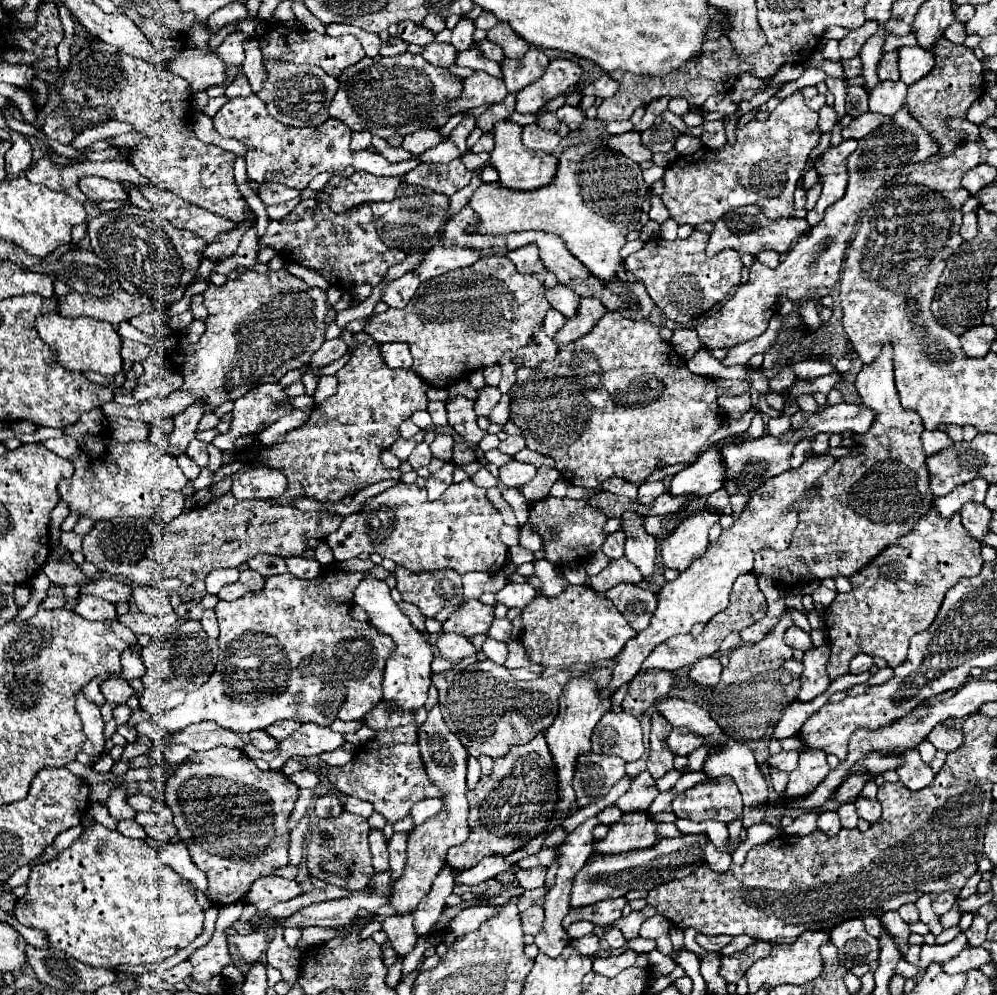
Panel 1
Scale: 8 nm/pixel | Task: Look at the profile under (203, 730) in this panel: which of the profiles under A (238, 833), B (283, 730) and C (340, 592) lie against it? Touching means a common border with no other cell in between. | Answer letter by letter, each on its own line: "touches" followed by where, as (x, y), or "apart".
A: touches (219, 745)
B: apart
C: touches (207, 720)

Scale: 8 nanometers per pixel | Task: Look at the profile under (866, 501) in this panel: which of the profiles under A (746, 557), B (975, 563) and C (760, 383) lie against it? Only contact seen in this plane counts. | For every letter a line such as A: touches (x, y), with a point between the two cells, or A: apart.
A: touches (817, 484)
B: touches (891, 544)
C: apart

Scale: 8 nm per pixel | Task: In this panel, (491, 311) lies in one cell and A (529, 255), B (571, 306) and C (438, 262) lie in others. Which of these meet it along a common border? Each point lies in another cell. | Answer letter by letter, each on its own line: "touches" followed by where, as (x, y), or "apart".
A: touches (518, 269)
B: touches (547, 300)
C: touches (450, 271)

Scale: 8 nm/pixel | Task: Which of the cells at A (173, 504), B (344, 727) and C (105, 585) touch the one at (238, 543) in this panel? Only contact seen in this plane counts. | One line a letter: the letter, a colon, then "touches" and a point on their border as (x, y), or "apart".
A: touches (174, 517)
B: apart
C: touches (122, 581)

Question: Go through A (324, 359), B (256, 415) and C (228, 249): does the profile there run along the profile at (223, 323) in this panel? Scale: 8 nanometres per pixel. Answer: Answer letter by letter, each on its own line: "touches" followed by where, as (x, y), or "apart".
A: touches (316, 350)
B: touches (254, 387)
C: apart

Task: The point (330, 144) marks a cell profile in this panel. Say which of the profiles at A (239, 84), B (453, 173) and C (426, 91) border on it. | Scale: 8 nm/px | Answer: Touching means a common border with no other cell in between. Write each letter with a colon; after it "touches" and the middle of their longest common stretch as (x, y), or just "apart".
A: touches (241, 96)
B: touches (412, 169)
C: touches (342, 122)

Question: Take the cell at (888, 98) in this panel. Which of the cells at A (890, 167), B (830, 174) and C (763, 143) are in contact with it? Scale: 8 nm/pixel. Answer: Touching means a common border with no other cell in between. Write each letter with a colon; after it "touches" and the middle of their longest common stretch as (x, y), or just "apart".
A: touches (898, 111)
B: apart
C: apart

